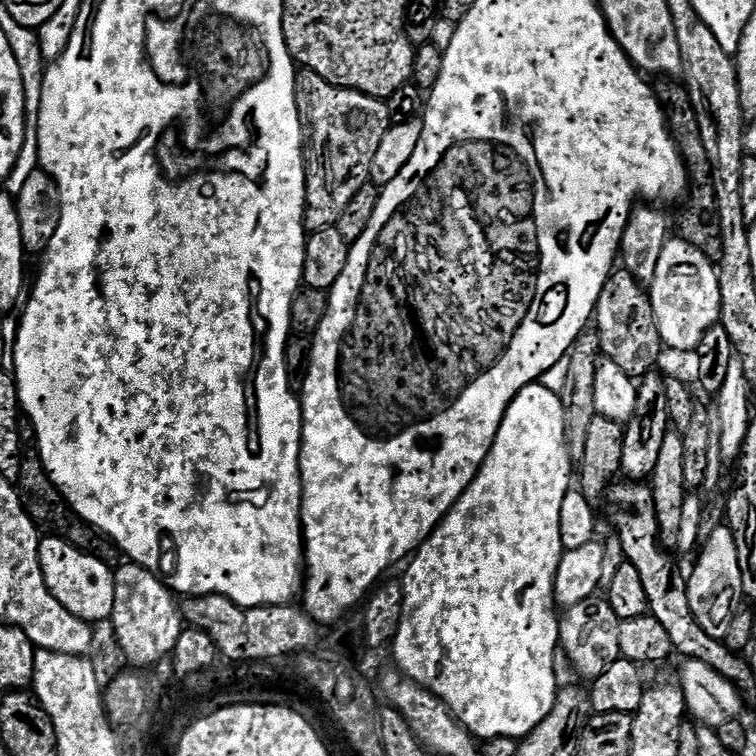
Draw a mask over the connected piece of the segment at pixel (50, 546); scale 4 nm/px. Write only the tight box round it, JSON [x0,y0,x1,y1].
[40,534,116,626]

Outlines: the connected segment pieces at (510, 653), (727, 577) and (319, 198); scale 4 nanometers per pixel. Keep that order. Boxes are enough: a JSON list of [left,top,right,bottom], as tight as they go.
[[390,382,574,741],[687,526,744,640],[296,70,388,229]]

